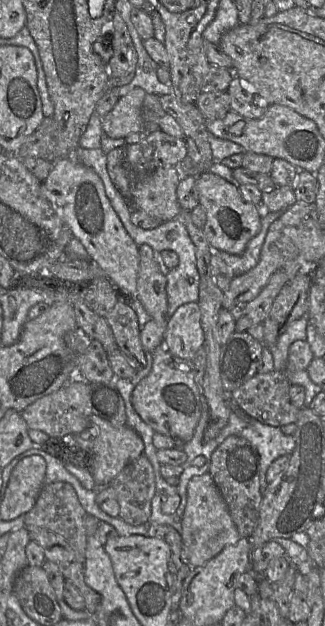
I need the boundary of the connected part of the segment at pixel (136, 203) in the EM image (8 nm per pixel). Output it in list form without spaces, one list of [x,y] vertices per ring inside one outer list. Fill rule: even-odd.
[[[125,146],[117,147],[106,154],[107,171],[112,183],[120,194],[130,202],[133,210],[142,210],[163,222],[174,220],[182,211],[176,194],[180,181],[178,167],[158,168],[145,176],[133,180],[125,162],[125,149]]]

